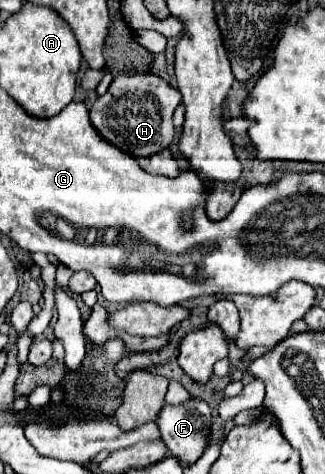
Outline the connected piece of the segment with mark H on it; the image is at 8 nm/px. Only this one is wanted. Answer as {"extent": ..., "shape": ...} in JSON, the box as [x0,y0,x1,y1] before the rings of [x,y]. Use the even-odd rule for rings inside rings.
{"extent":[89,74,181,158],"shape":[[[157,74],[151,76],[115,76],[107,94],[99,96],[91,110],[89,118],[93,128],[101,134],[103,140],[115,148],[127,152],[133,158],[153,156],[165,150],[173,140],[173,110],[181,104],[181,92],[171,88]]]}

